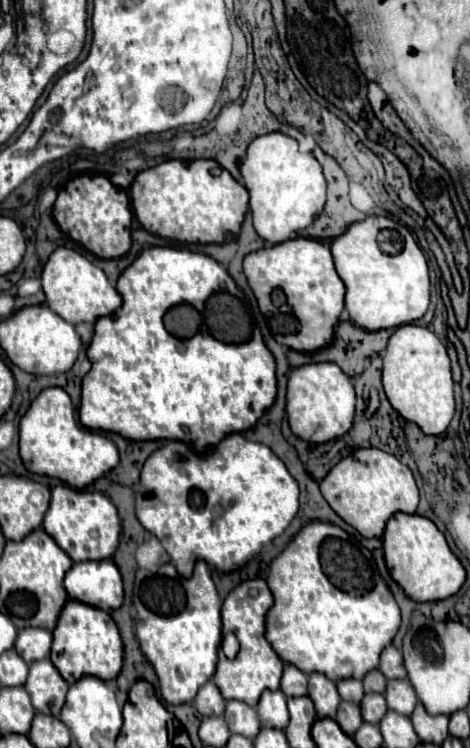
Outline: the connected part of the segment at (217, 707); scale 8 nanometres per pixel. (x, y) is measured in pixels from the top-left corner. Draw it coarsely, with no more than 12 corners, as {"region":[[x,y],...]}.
{"region":[[211,680],[193,704],[201,716],[223,716],[225,698]]}

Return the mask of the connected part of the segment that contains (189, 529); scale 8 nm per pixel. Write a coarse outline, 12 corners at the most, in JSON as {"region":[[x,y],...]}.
{"region":[[241,434],[143,464],[137,520],[177,572],[247,564],[299,486]]}

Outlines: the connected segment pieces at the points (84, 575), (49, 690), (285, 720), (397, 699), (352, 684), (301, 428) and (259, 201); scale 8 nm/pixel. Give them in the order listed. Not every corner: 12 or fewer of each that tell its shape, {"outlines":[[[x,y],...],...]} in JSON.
{"outlines":[[[113,560],[79,562],[71,600],[113,612],[123,578]],[[53,662],[29,664],[25,690],[37,712],[59,716],[69,684]],[[265,690],[257,704],[263,728],[285,730],[287,698],[281,690]],[[407,678],[389,680],[387,706],[411,716],[417,694]],[[355,678],[339,680],[337,690],[345,702],[363,700],[363,684]],[[337,364],[291,370],[295,436],[329,442],[353,426],[355,390]],[[251,142],[241,174],[257,234],[281,244],[325,206],[313,154]]]}

